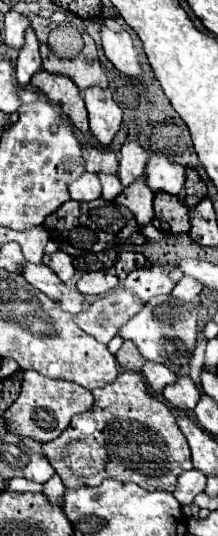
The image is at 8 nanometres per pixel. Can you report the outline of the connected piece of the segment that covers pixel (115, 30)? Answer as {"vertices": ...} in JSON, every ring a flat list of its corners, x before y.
{"vertices":[[102,19,100,37,102,37,102,47,108,61,124,75,140,79,142,69,128,31,116,19]]}

